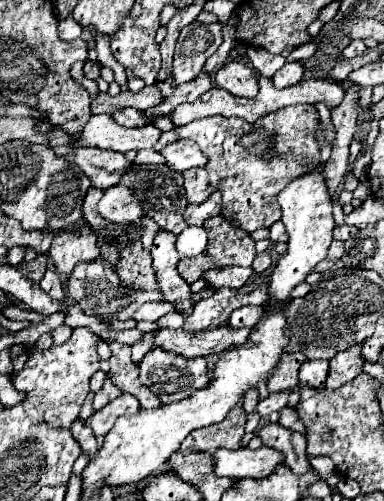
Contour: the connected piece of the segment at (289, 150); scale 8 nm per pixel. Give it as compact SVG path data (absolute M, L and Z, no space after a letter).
M295 104L271 112L259 118L255 124L245 124L241 132L239 118L211 116L193 120L187 126L163 132L159 142L153 146L159 152L163 146L191 138L209 156L207 172L211 186L223 194L225 218L235 218L243 230L253 232L257 228L269 228L281 220L281 208L277 208L277 194L297 176L305 172L305 160L319 156L319 146L313 140L317 110L311 104Z

